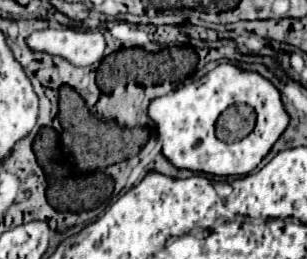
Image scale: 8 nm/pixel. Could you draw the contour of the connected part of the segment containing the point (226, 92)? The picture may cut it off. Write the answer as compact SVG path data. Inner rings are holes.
M221 63L199 81L153 99L147 107L147 115L155 123L155 135L161 143L161 153L169 163L173 163L177 169L223 177L251 173L289 123L289 115L283 109L279 91L261 75L245 73L231 63ZM235 103L247 103L253 107L257 113L257 123L251 135L245 139L237 143L223 143L215 137L215 121L229 105Z

